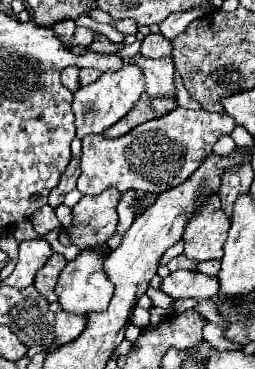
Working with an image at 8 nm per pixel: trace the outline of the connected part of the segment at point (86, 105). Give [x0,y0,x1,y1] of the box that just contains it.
[72,65,144,139]

